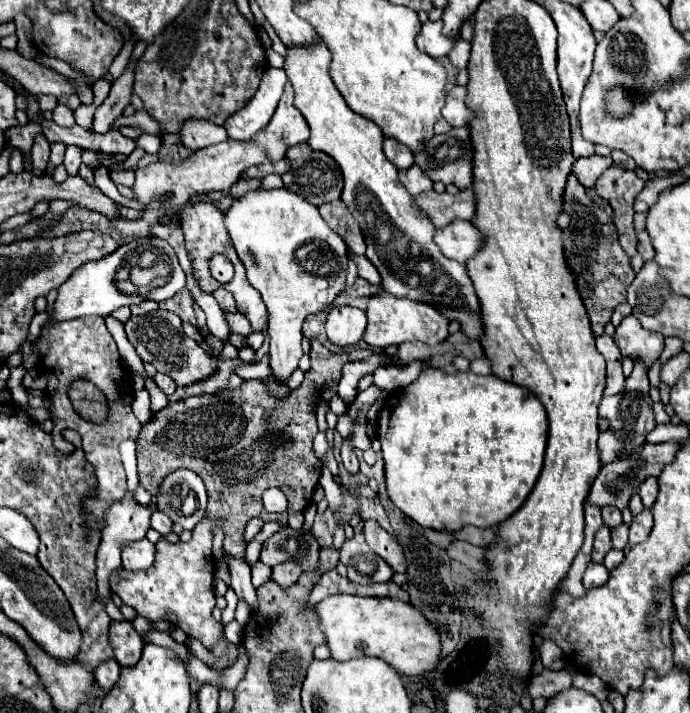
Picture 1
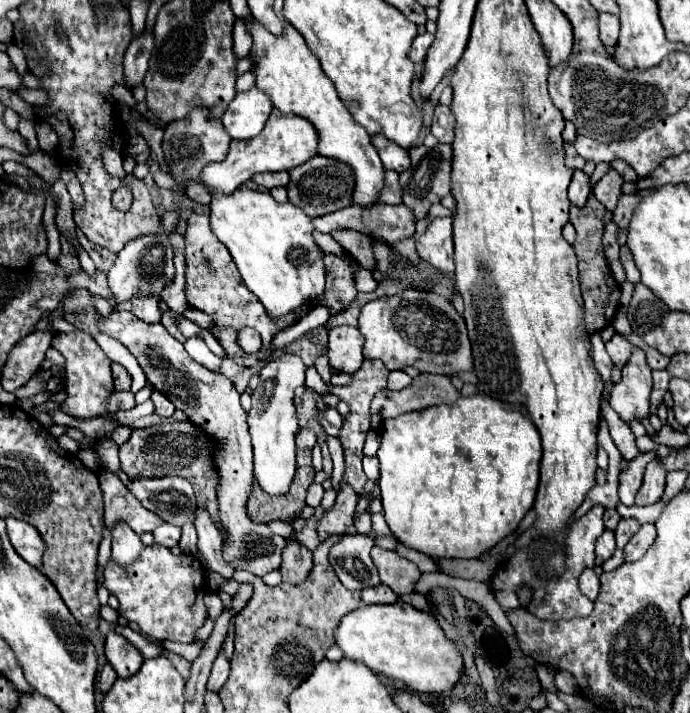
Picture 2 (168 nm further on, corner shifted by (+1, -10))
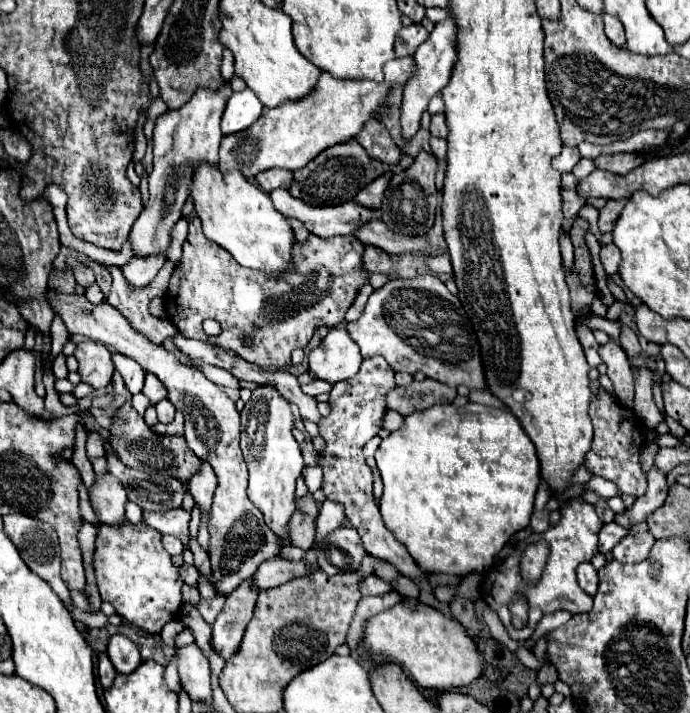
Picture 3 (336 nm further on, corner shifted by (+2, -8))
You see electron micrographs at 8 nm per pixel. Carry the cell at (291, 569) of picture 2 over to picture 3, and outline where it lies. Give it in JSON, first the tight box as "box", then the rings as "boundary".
{"box":[288,510,316,550],"boundary":[[[296,510],[288,524],[288,532],[292,536],[294,546],[302,550],[310,550],[314,544],[314,536],[316,536],[316,518]]]}

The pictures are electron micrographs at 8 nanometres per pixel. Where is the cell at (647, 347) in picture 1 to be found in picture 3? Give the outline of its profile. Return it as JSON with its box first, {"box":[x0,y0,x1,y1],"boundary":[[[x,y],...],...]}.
{"box":[598,342,634,408],"boundary":[[[614,342],[600,346],[598,352],[600,352],[604,364],[608,366],[608,378],[614,386],[614,394],[618,396],[618,400],[626,408],[632,408],[634,386],[630,386],[632,384],[632,368],[630,368],[630,362],[626,358],[626,352]]]}

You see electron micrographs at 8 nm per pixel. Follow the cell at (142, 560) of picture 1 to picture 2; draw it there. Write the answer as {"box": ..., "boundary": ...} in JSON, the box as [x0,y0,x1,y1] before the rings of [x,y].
{"box":[113,524,143,566],"boundary":[[[121,524],[119,528],[115,528],[113,532],[113,562],[117,562],[119,566],[131,566],[133,562],[139,560],[141,552],[143,552],[143,542],[139,536],[135,536],[135,532],[131,532],[131,528],[127,528],[127,524]]]}

